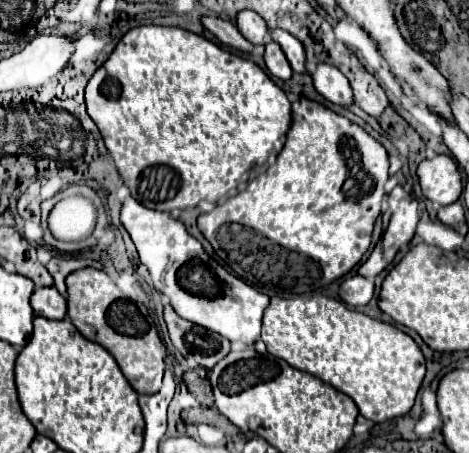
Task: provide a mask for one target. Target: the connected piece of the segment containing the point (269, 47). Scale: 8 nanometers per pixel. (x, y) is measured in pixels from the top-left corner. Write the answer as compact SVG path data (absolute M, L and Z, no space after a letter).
M268 42L266 44L266 52L264 52L264 60L266 60L266 66L268 70L280 78L280 80L288 80L292 76L292 68L282 52L282 48L276 44L276 42Z

